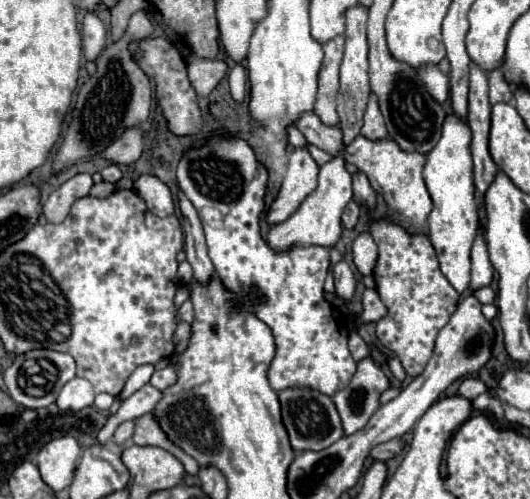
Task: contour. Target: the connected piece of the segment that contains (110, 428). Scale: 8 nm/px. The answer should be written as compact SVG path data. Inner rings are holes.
M145 384L141 390L137 390L133 396L129 396L129 398L121 404L121 408L119 408L119 412L117 412L115 416L109 416L109 422L107 422L105 428L97 434L97 440L99 440L101 444L109 442L111 436L113 436L113 432L115 432L115 428L117 428L121 422L125 422L125 420L137 420L139 416L151 412L161 398L163 398L163 394L161 394L159 390L149 388L149 384Z

